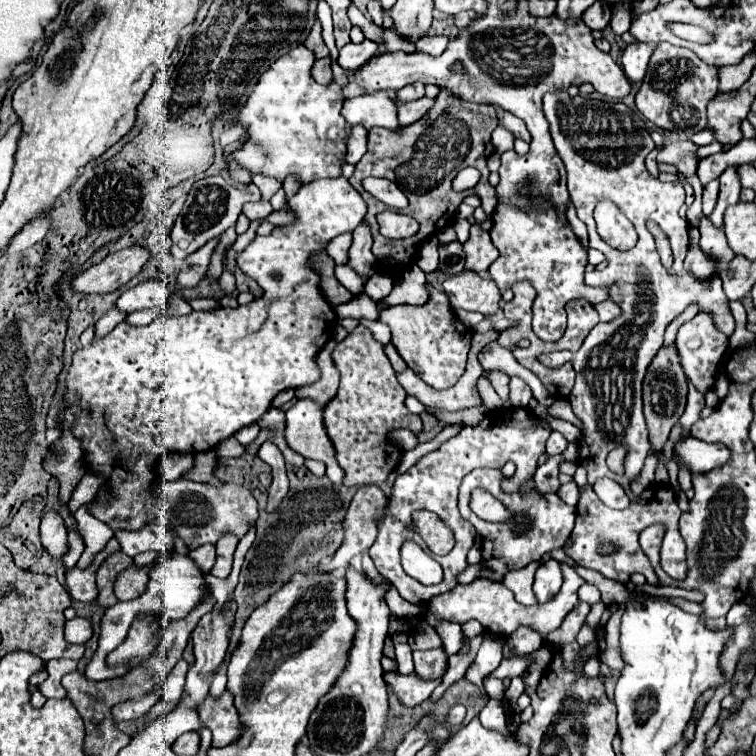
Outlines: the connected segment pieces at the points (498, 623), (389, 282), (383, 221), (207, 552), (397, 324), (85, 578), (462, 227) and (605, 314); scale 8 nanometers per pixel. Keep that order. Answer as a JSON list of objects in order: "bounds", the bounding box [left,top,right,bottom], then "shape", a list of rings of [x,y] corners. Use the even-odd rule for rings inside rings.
[{"bounds":[425,564,585,637],"shape":[[[563,564],[563,586],[561,586],[559,594],[553,600],[549,600],[547,604],[521,606],[501,582],[495,582],[495,580],[489,580],[489,578],[477,578],[469,584],[457,584],[453,590],[449,590],[445,594],[433,596],[429,600],[429,610],[427,610],[425,618],[431,626],[437,620],[443,620],[443,618],[451,620],[451,622],[457,622],[457,624],[465,624],[467,620],[477,618],[481,622],[483,630],[489,632],[489,634],[511,634],[517,628],[527,626],[527,628],[531,628],[531,630],[535,630],[535,632],[539,632],[546,637],[577,606],[577,602],[579,602],[577,590],[579,590],[581,584],[585,584],[585,580],[581,576],[577,576],[571,566]]]},{"bounds":[363,273,393,302],"shape":[[[377,273],[367,280],[363,290],[375,302],[388,296],[393,288],[393,279],[389,275]]]},{"bounds":[377,210,419,238],"shape":[[[393,210],[377,214],[377,222],[379,222],[379,232],[387,238],[407,238],[419,230],[417,220],[413,220],[411,216],[397,214]]]},{"bounds":[187,544,215,574],"shape":[[[213,544],[199,546],[197,550],[189,552],[187,556],[193,558],[193,562],[197,564],[197,568],[199,568],[203,574],[207,574],[207,572],[211,572],[211,568],[213,568],[213,564],[215,564],[215,546],[213,546]]]},{"bounds":[379,282,471,390],"shape":[[[429,282],[425,284],[429,292],[429,300],[421,306],[399,304],[389,306],[379,312],[379,320],[387,322],[393,334],[393,346],[407,362],[407,366],[429,386],[441,390],[457,384],[461,374],[465,372],[467,354],[471,348],[471,330],[463,326],[451,308],[445,308],[445,294],[435,290]]]},{"bounds":[65,538,119,602],"shape":[[[111,538],[105,544],[105,548],[99,554],[95,554],[93,562],[87,568],[77,568],[75,566],[75,568],[67,568],[65,570],[65,586],[67,586],[67,590],[69,590],[69,594],[71,594],[73,600],[77,600],[77,602],[91,602],[97,596],[95,572],[101,566],[101,562],[109,554],[113,554],[117,550],[119,550],[119,542],[115,538]]]},{"bounds":[452,218,471,244],"shape":[[[457,218],[452,226],[456,232],[457,240],[462,244],[465,243],[469,237],[469,229],[471,227],[468,220]]]},{"bounds":[595,300,621,322],"shape":[[[609,300],[599,302],[599,304],[595,306],[595,310],[599,312],[601,322],[609,322],[609,320],[617,318],[617,314],[621,314],[621,310],[617,310],[617,304],[613,304],[613,302],[609,302]]]}]

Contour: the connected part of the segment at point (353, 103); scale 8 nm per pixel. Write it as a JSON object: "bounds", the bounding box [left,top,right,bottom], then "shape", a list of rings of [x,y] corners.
{"bounds":[341,92,399,130],"shape":[[[373,92],[373,94],[361,94],[355,98],[347,98],[343,102],[341,114],[349,126],[361,124],[367,130],[373,126],[381,126],[389,130],[399,128],[395,100],[391,100],[385,92]]]}

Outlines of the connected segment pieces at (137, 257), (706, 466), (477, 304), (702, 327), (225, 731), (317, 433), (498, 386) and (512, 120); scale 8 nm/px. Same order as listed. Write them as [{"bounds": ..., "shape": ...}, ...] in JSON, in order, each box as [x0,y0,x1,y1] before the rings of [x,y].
[{"bounds":[69,244,149,294],"shape":[[[139,244],[111,252],[99,264],[69,278],[69,288],[79,294],[109,294],[135,278],[149,256],[149,250]]]},{"bounds":[673,434,731,476],"shape":[[[691,434],[677,438],[673,444],[673,460],[685,466],[691,476],[711,472],[730,458],[731,452],[725,444],[707,444],[699,438],[693,438]]]},{"bounds":[443,272,499,316],"shape":[[[461,272],[443,282],[443,290],[449,296],[453,308],[481,312],[483,316],[491,316],[499,310],[499,288],[491,278],[485,278],[477,272]]]},{"bounds":[677,312,729,394],"shape":[[[699,312],[693,320],[685,322],[679,332],[677,332],[677,348],[681,354],[681,366],[687,374],[687,378],[691,380],[691,384],[701,392],[707,394],[709,390],[715,388],[717,382],[717,374],[719,374],[719,362],[723,358],[723,354],[727,352],[727,344],[729,344],[729,336],[725,336],[717,324],[713,322],[713,316],[707,312]]]},{"bounds":[199,692,237,746],"shape":[[[225,692],[221,698],[207,698],[199,706],[201,722],[213,732],[213,744],[211,746],[225,746],[237,738],[237,710],[233,710],[233,700],[229,698],[229,692]]]},{"bounds":[285,400,345,484],"shape":[[[297,400],[287,412],[285,424],[285,440],[291,450],[301,454],[303,458],[323,460],[326,464],[326,476],[333,484],[343,484],[345,472],[337,466],[333,446],[325,434],[323,426],[323,406],[313,400]]]},{"bounds":[485,372,511,406],"shape":[[[485,372],[485,376],[491,380],[491,386],[501,396],[505,406],[511,406],[511,402],[509,402],[509,386],[507,386],[509,384],[509,376],[503,374],[503,372]]]},{"bounds":[501,112,529,142],"shape":[[[503,112],[503,116],[501,116],[501,126],[507,128],[515,138],[521,138],[521,140],[529,142],[529,132],[527,132],[527,128],[525,128],[525,122],[523,122],[521,118],[513,116],[511,112]]]}]

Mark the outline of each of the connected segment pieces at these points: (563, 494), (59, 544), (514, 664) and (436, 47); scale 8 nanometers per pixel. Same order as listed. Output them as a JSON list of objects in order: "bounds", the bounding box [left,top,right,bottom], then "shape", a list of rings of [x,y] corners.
[{"bounds":[557,482,579,506],"shape":[[[575,482],[563,484],[563,486],[557,490],[557,494],[559,494],[559,498],[561,498],[565,504],[571,504],[571,506],[575,506],[577,500],[579,500],[579,490],[577,490],[577,484],[575,484]]]},{"bounds":[41,510,67,558],"shape":[[[47,510],[41,518],[41,542],[49,554],[61,558],[67,552],[67,530],[57,510]]]},{"bounds":[485,660,525,680],"shape":[[[503,660],[497,666],[497,670],[493,670],[491,674],[487,674],[485,678],[499,678],[499,680],[517,678],[523,670],[525,670],[525,662],[521,662],[521,660]]]},{"bounds":[415,34,449,56],"shape":[[[427,34],[415,42],[415,48],[417,48],[417,52],[439,56],[447,48],[447,42],[449,42],[447,36],[429,36]]]}]

